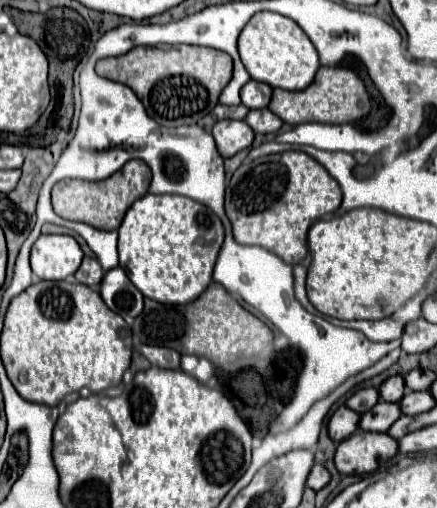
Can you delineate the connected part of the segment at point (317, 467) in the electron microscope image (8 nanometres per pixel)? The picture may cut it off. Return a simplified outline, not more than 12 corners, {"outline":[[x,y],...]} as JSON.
{"outline":[[314,464],[306,484],[320,490],[330,480],[322,464]]}

